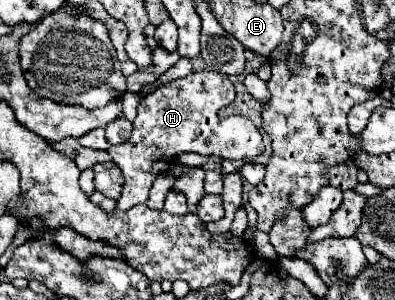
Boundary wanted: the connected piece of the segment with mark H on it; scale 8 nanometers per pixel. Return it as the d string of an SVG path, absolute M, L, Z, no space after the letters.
M192 71L188 77L166 83L166 85L158 87L154 93L146 95L138 105L138 115L132 123L134 129L132 129L130 139L124 141L122 145L108 149L112 161L120 167L120 171L124 175L124 187L122 187L120 199L116 201L116 207L120 211L128 211L130 207L134 207L138 203L146 203L148 191L150 191L156 175L164 173L170 167L170 161L180 153L198 153L198 155L214 155L216 153L216 155L222 155L224 159L254 159L256 155L260 155L264 151L262 135L250 119L241 115L219 119L216 115L220 107L224 107L232 101L234 101L232 81L216 71Z

